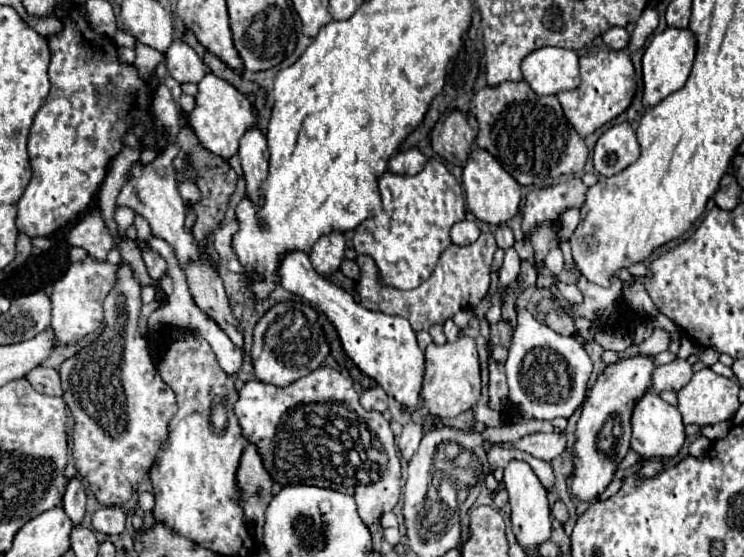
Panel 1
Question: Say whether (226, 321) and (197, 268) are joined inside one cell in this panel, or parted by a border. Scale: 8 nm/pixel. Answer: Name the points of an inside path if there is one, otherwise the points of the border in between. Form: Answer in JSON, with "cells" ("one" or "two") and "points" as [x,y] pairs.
{"cells":"one","points":[[219,307]]}

